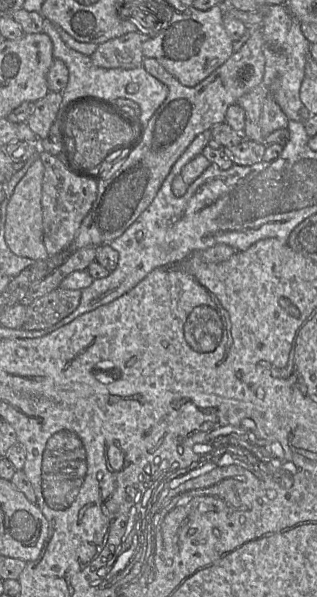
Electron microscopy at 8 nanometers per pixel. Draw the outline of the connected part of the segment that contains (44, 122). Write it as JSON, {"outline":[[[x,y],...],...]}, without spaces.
{"outline":[[[49,91],[34,103],[34,109],[26,123],[39,139],[46,139],[59,111],[62,120],[65,110],[66,106],[62,106],[62,93]]]}

